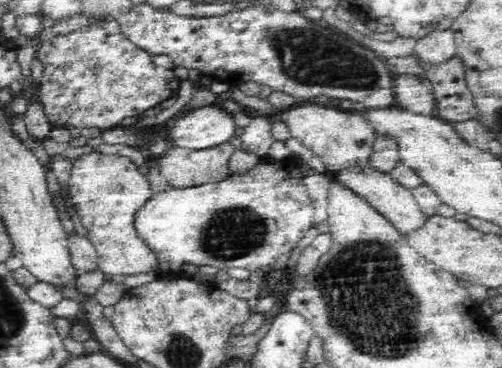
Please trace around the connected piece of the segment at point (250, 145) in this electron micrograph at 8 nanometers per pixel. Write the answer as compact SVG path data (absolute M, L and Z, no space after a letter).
M264 115L252 118L249 125L243 127L244 131L240 135L242 145L237 150L251 153L261 159L268 158L270 145L275 141L272 137L270 119L271 117Z

